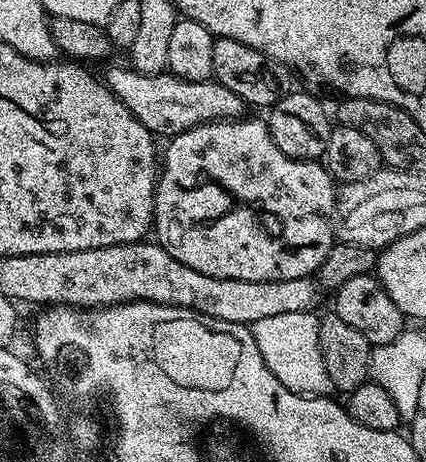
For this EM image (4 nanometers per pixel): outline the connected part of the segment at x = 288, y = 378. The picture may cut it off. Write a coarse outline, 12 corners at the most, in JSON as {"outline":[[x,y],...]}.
{"outline":[[313,312],[251,325],[259,359],[284,391],[334,391]]}

